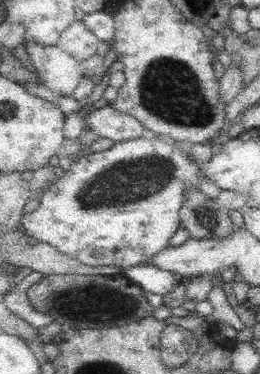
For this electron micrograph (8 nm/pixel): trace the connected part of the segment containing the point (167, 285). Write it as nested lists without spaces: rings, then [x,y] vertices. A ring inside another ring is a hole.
[[[142,264],[125,269],[126,277],[133,280],[144,292],[153,292],[164,296],[177,284],[174,273]]]

